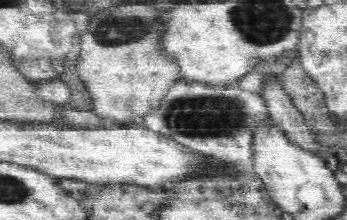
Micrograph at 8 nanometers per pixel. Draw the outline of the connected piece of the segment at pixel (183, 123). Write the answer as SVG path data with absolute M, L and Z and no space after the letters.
M177 80L160 106L144 116L144 123L149 129L158 130L167 137L175 137L183 145L197 149L201 153L211 153L214 157L225 157L227 161L249 161L254 157L254 145L257 144L257 133L263 128L275 128L266 102L267 95L262 91L243 89L235 83L219 86L201 81Z

